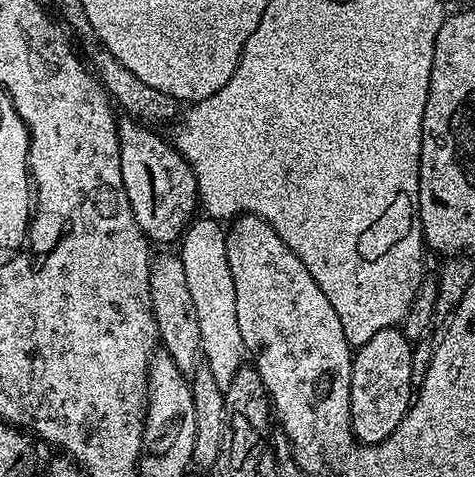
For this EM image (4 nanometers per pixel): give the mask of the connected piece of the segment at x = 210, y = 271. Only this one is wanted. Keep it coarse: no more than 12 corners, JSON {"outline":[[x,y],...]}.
{"outline":[[196,218],[178,259],[201,355],[222,389],[247,355],[226,228]]}

